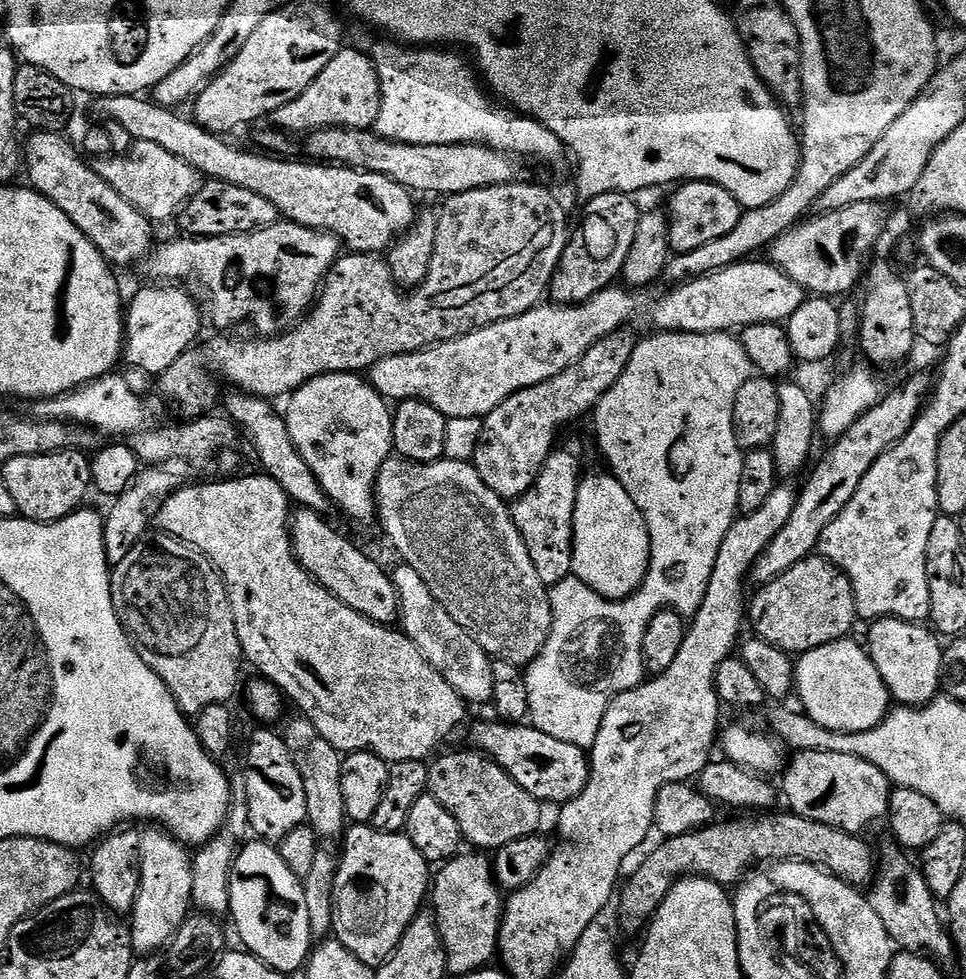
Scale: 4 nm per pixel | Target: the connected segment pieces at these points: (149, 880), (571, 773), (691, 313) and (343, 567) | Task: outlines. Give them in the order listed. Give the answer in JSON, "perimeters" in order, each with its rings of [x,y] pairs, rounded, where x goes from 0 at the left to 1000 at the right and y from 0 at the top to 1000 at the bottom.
{"perimeters":[[[[170,848],[165,849],[150,849],[145,855],[145,912],[135,933],[137,970],[145,979],[165,973],[165,968],[173,969],[200,926],[200,875],[181,854]]],[[[512,737],[501,740],[493,748],[492,763],[524,785],[540,807],[560,819],[583,823],[605,809],[611,794],[611,772],[608,767],[590,758],[569,754],[561,746],[541,739]]],[[[767,268],[758,270],[733,282],[724,282],[720,286],[697,293],[679,311],[675,323],[679,326],[679,335],[689,339],[752,339],[769,337],[777,331],[807,331],[819,328],[828,312],[833,309],[834,298],[826,288],[817,284],[808,274],[798,268],[778,270],[783,268]]],[[[312,518],[311,524],[303,526],[300,531],[302,544],[302,560],[311,577],[322,585],[324,591],[330,593],[335,601],[351,611],[358,619],[362,619],[371,627],[375,627],[388,637],[406,639],[415,628],[414,608],[410,605],[410,596],[405,587],[396,584],[379,565],[367,560],[352,543],[347,543],[335,532],[332,524],[323,519]]]]}

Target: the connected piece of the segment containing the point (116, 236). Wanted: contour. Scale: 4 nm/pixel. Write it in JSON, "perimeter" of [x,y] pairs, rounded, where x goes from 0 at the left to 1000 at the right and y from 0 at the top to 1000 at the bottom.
{"perimeter":[[[38,134],[30,141],[29,151],[27,147],[27,180],[33,183],[30,184],[32,191],[59,208],[68,219],[68,223],[72,223],[72,227],[77,227],[77,231],[81,231],[81,235],[85,235],[85,239],[89,239],[91,246],[108,260],[109,266],[120,272],[141,270],[144,266],[149,265],[152,267],[159,253],[159,248],[157,249],[158,226],[152,225],[140,210],[130,206],[130,202],[126,202],[126,198],[122,198],[122,194],[118,194],[107,184],[99,177],[98,171],[94,166],[90,168],[83,160],[84,152],[82,150],[79,152],[68,140],[69,138],[57,135]]]}

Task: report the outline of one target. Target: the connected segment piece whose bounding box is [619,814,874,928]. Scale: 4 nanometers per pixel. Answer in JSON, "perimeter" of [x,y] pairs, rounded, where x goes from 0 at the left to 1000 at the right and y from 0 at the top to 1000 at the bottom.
{"perimeter":[[[791,831],[788,838],[778,838],[775,842],[754,842],[751,846],[741,840],[719,850],[684,857],[684,862],[664,880],[663,899],[656,895],[650,904],[649,901],[645,904],[641,919],[646,926],[647,942],[658,948],[666,940],[674,941],[697,903],[705,897],[732,897],[746,905],[755,905],[782,878],[835,878],[837,883],[856,887],[883,905],[898,904],[904,898],[905,874],[903,878],[903,866],[894,856],[823,831],[799,832],[803,831]]]}

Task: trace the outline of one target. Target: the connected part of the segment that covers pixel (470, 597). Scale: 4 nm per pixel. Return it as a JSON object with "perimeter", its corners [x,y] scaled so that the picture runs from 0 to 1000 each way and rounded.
{"perimeter":[[[403,468],[395,477],[389,489],[389,527],[402,546],[402,552],[414,563],[414,572],[423,576],[441,594],[441,599],[447,604],[448,611],[459,619],[477,639],[493,651],[506,671],[525,679],[546,680],[559,671],[559,665],[565,660],[567,649],[571,642],[571,611],[568,598],[557,590],[557,582],[553,582],[553,574],[549,570],[549,562],[545,562],[545,554],[536,541],[536,537],[530,528],[529,518],[523,510],[512,504],[496,486],[496,481],[491,473],[482,470],[450,470],[448,474],[431,474],[427,470],[417,468]]]}

